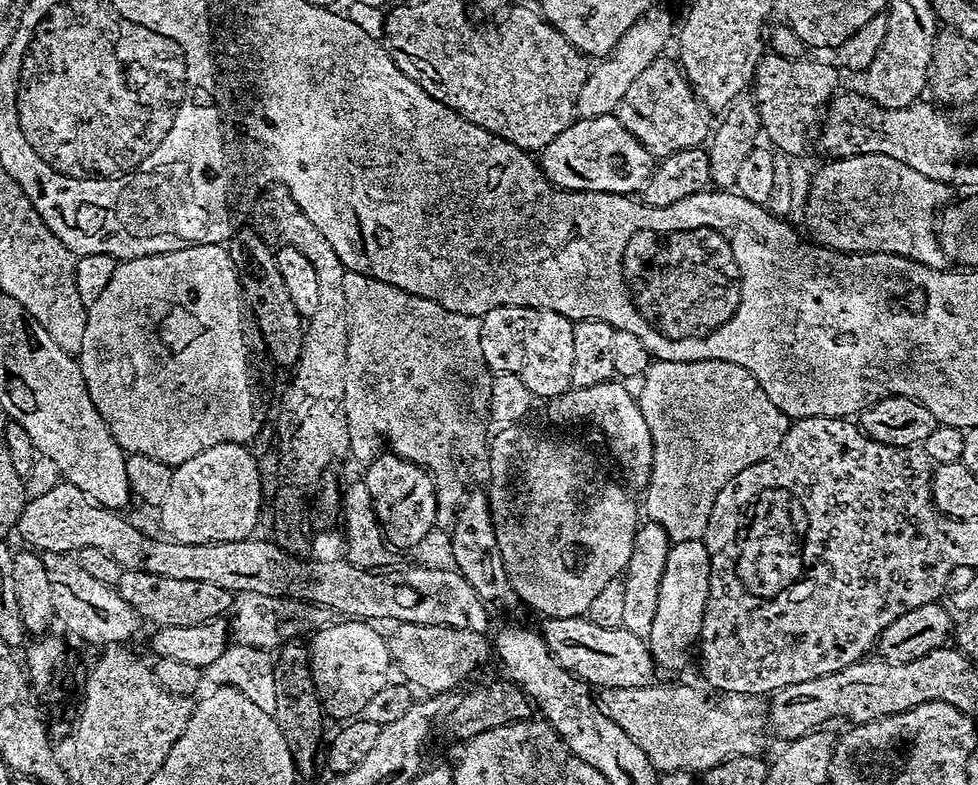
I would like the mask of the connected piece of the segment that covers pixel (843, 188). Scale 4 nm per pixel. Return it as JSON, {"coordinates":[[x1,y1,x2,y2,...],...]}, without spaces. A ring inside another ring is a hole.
{"coordinates":[[858,154,857,156,845,156,843,158,832,158,827,161,812,176,812,185,808,188,808,201,804,204,804,224,808,227,807,235,816,242,836,242,832,240,848,240,846,244,847,251,850,252,889,252,895,256,907,256,909,260,918,262,919,264,930,264,940,266,945,263,946,255,943,250,941,241,938,239,938,232,932,229,932,211,936,207,947,205,949,185,942,182,934,182,930,178,926,178,926,174,918,174,918,170,910,170,910,166,906,166,902,162,898,162,898,158,890,158,886,154]]}

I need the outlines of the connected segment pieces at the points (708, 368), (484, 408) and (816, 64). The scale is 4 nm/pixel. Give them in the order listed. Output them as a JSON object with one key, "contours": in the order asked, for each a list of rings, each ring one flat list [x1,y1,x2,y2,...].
{"contours":[[[653,359,642,377,642,383,640,392,638,388,638,399,646,426,650,426,654,446,652,473,643,493,643,511,644,508,648,511,647,519,662,526,672,542,701,539,718,490,746,470,746,466,768,459,778,442,782,442,790,421,782,415,778,406,774,406,774,402,770,402,770,398,766,398,748,371,730,362,666,362]],[[348,272,344,278,346,290,346,306,350,314,350,346,348,347,348,369,346,370,346,418,350,430,350,452,354,457,371,462,385,451,384,444,389,444,391,455,400,456,404,460,412,460,428,469,432,479,436,481,436,502,441,517,451,517,455,509,460,507,466,487,460,481,460,463,468,452,471,444,480,444,489,435,490,420,488,403,490,402,490,386,492,385,493,373,488,371,486,362,482,358,482,334,480,333,480,317,467,316,446,310,438,306,436,300,427,300,421,296,415,296,409,292,398,290,381,280,370,278,361,272]],[[765,54,758,62,750,85,750,100,756,105,760,115,763,135,769,136,773,140,771,143,789,158,795,158,803,150,804,131,807,130,808,123,815,118,816,107,819,104,827,105,838,92,837,69,832,69,820,60,808,59]]]}

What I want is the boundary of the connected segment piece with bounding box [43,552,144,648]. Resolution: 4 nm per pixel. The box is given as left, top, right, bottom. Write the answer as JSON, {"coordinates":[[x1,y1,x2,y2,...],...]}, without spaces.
{"coordinates":[[48,552,43,555,44,565,50,574,56,620,74,637,94,646,118,646,129,643,144,627,136,610,113,585,98,582,68,554]]}

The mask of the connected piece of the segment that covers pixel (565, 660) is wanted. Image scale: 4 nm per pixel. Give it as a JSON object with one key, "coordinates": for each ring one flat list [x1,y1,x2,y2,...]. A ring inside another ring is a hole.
{"coordinates":[[584,616,557,620,548,618,543,623,544,641,556,660,593,689,646,688,655,681,652,679,658,673,658,665,648,648,647,639,632,634,630,630,624,627,596,626]]}

